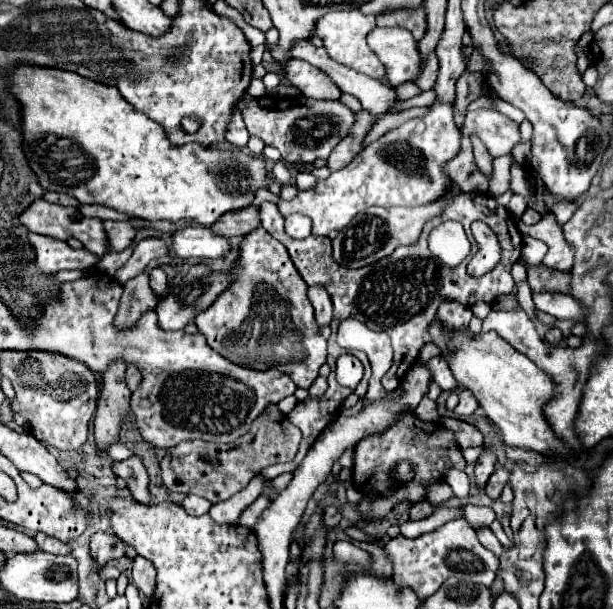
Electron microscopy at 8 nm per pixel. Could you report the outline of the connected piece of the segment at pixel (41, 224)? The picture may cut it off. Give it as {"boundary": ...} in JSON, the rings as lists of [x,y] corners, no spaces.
{"boundary":[[[38,199],[34,201],[22,215],[20,215],[20,221],[22,225],[26,225],[32,233],[40,233],[40,235],[48,235],[48,237],[56,237],[56,239],[70,239],[70,237],[76,237],[84,249],[88,249],[90,253],[98,255],[98,257],[104,257],[110,249],[108,249],[108,235],[104,231],[104,225],[100,219],[90,219],[90,217],[84,217],[78,209],[74,207],[62,207],[62,205],[54,205],[54,203],[48,203],[44,199]]]}

